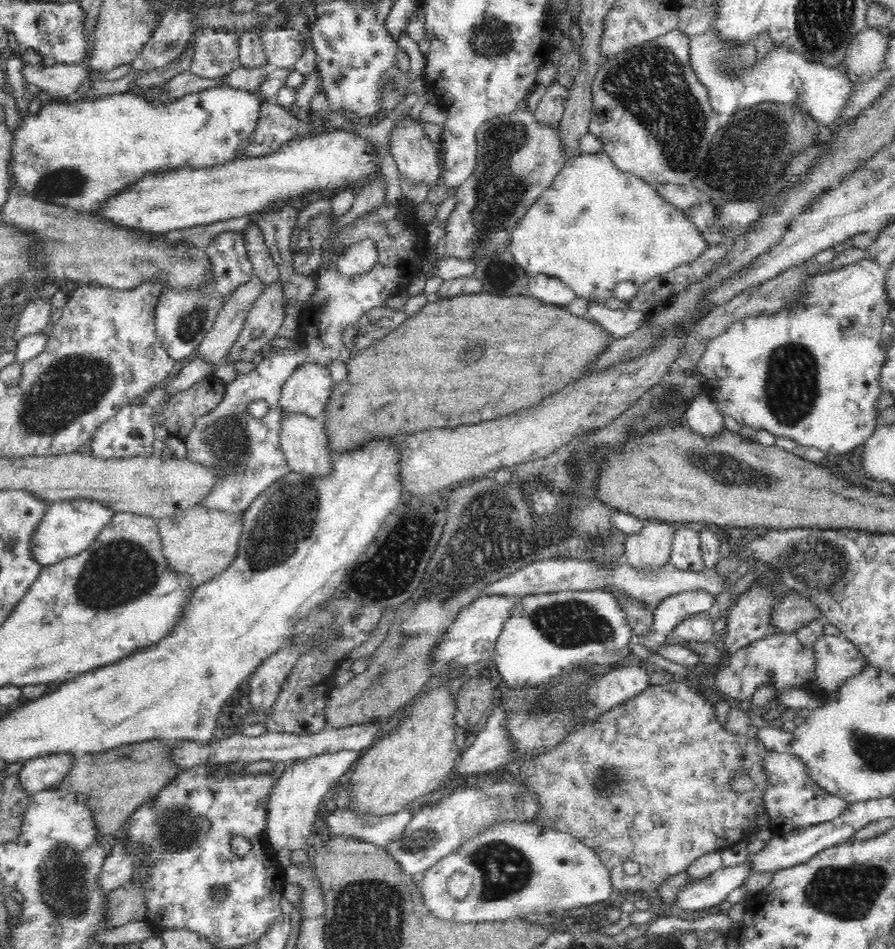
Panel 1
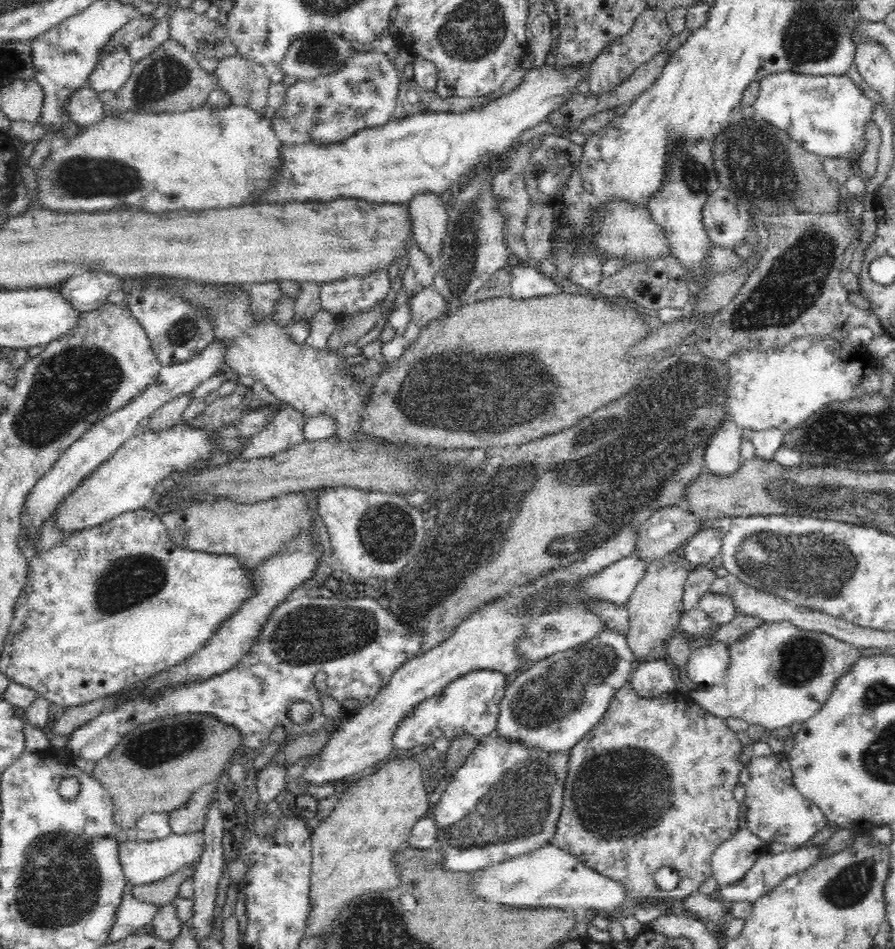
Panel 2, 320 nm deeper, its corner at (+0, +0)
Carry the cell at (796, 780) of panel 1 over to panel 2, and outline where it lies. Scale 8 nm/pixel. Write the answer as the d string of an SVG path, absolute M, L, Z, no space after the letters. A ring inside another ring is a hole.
M786 753L752 757L745 771L743 784L746 794L740 804L742 823L756 836L770 843L783 842L787 850L808 844L816 832L820 832L829 820L824 811L802 796L792 785L792 771Z

